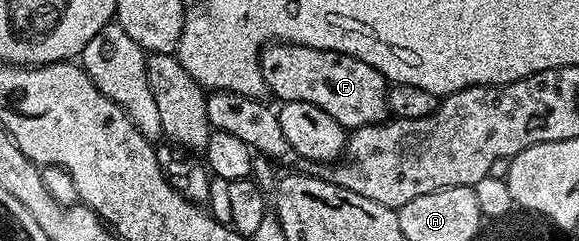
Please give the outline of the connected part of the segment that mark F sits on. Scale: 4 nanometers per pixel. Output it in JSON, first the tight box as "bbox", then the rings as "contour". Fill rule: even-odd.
{"bbox":[259,43,389,129],"contour":[[[294,43],[270,45],[259,56],[259,79],[269,86],[270,93],[277,101],[307,101],[311,105],[319,105],[323,113],[331,113],[331,117],[335,117],[335,121],[346,129],[383,123],[389,115],[389,87],[385,76],[379,73],[379,69],[371,69],[367,61],[359,61],[343,53],[311,49]]]}

